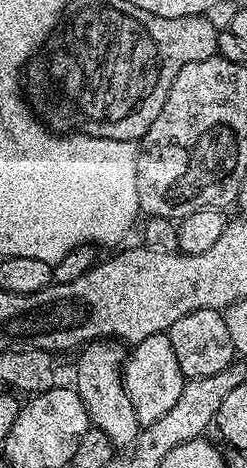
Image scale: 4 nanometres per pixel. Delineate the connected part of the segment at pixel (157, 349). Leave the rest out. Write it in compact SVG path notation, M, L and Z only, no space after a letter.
M169 332L148 335L148 339L137 342L129 350L124 362L124 380L139 426L156 423L156 419L176 407L176 399L180 399L180 391L186 385L187 378L180 371L176 351L172 351Z

